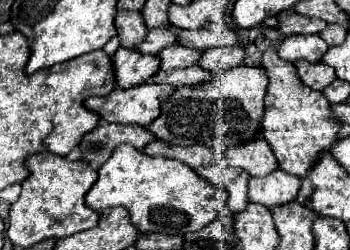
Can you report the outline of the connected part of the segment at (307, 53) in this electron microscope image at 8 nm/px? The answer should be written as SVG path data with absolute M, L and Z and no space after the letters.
M290 35L284 37L284 41L278 45L278 55L284 61L320 61L324 53L328 51L328 45L320 35Z

